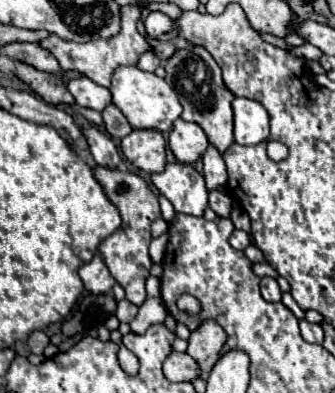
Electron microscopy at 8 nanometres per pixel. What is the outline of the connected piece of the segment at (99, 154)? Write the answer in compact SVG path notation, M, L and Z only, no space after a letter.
M88 127L84 131L86 139L88 139L88 145L90 145L90 153L94 157L94 163L96 165L102 165L102 167L120 167L122 159L114 147L114 143L110 141L108 135L104 135L102 131L98 131L96 127Z

